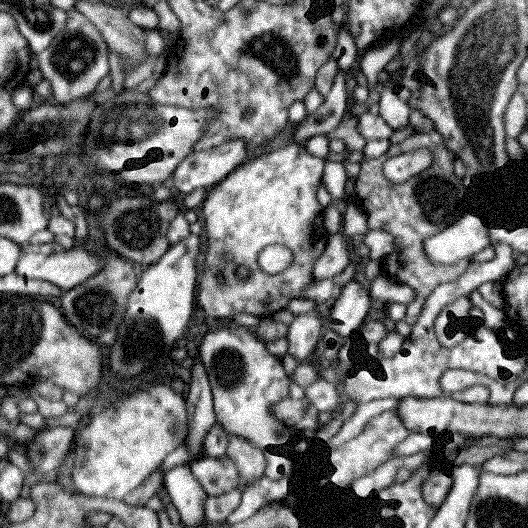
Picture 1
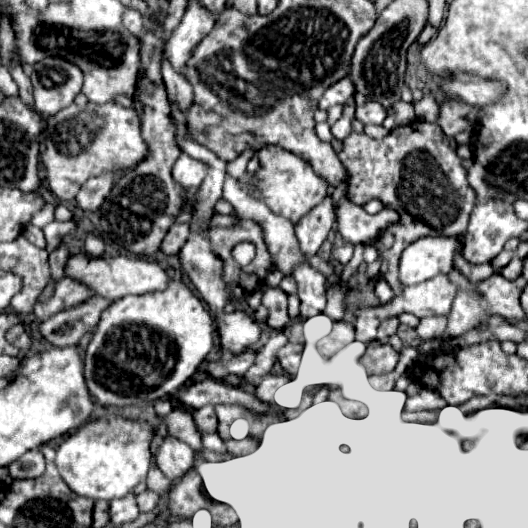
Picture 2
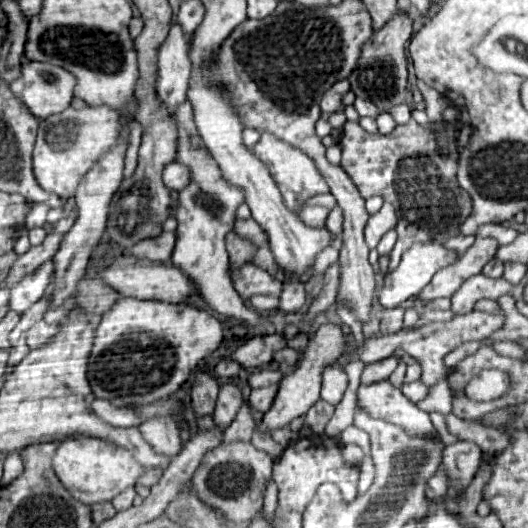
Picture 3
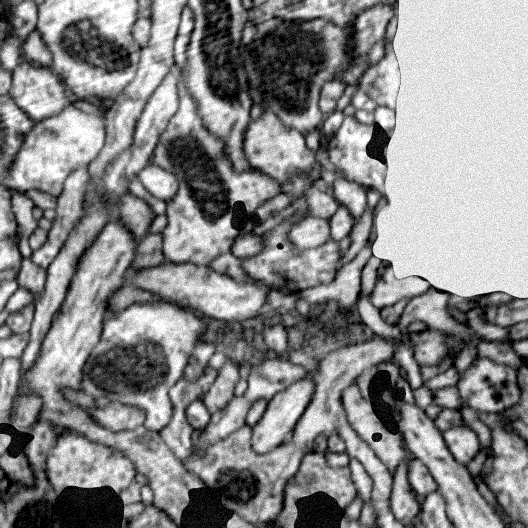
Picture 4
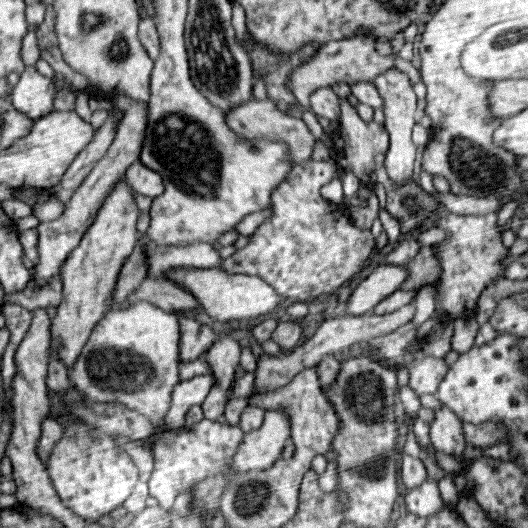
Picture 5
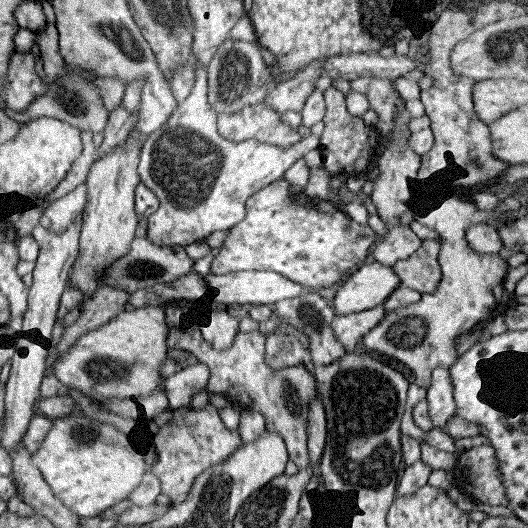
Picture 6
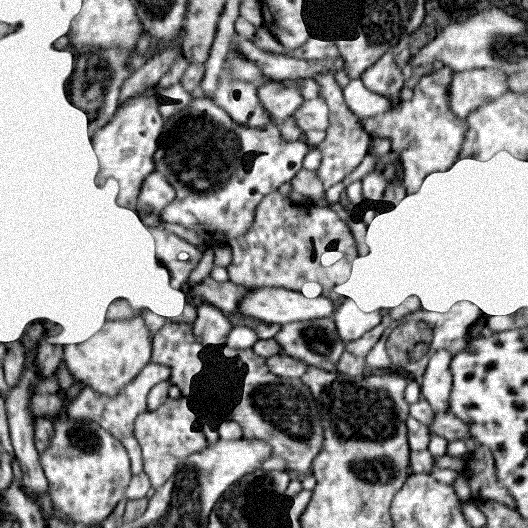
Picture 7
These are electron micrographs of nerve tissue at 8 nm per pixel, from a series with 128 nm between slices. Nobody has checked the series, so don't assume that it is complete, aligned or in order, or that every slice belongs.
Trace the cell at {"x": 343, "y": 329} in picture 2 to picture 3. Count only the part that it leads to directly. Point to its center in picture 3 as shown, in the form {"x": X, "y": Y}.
{"x": 297, "y": 393}

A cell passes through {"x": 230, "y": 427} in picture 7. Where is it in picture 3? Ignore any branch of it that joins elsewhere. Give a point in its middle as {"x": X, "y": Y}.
{"x": 261, "y": 399}

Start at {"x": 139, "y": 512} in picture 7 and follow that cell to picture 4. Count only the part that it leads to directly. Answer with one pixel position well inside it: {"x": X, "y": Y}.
{"x": 151, "y": 527}

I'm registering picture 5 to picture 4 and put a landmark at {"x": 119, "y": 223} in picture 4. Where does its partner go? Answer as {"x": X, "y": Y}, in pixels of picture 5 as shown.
{"x": 115, "y": 217}

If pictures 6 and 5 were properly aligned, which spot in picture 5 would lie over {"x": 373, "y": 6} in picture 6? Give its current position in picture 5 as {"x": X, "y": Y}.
{"x": 376, "y": 9}

